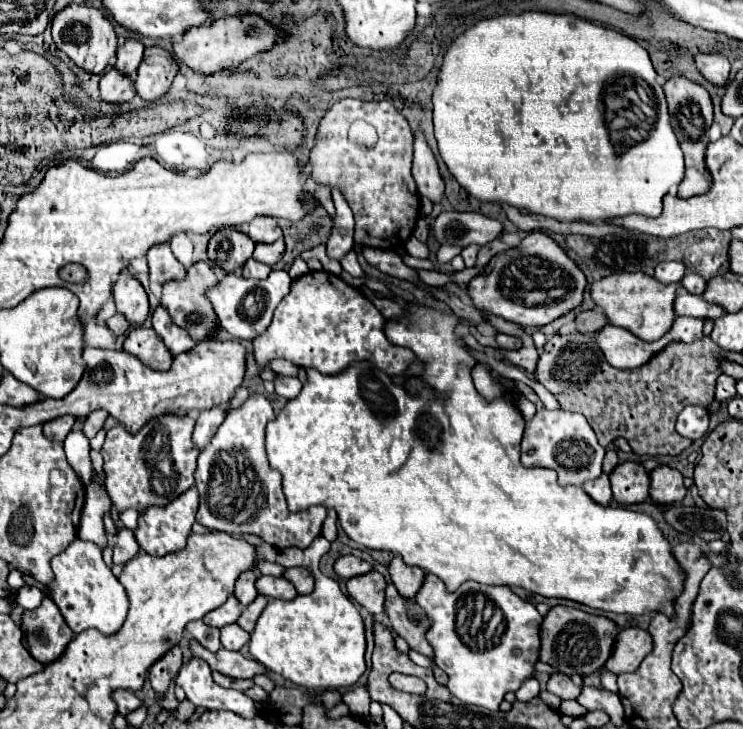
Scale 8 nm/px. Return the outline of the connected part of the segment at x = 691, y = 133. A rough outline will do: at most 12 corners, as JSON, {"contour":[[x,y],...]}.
{"contour":[[685,77],[667,95],[673,131],[685,155],[679,197],[709,191],[705,167],[711,97]]}

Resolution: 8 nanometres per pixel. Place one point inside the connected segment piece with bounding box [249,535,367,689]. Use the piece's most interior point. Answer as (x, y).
(317, 641)

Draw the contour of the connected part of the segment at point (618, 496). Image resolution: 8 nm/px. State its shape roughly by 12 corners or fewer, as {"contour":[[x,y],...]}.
{"contour":[[619,463],[609,481],[621,505],[649,497],[649,473],[641,463]]}

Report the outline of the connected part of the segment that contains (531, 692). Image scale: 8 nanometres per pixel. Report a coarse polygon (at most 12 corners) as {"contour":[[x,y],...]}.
{"contour":[[535,677],[523,681],[515,695],[521,701],[529,701],[539,693]]}

